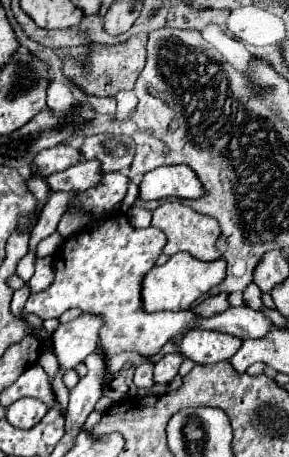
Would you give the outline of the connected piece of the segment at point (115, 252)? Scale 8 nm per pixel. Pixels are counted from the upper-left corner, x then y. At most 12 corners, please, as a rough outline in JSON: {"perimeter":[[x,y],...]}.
{"perimeter":[[124,213],[64,239],[24,313],[100,313],[106,355],[152,357],[188,329],[268,333],[246,305],[212,317],[144,313],[160,229]]}

